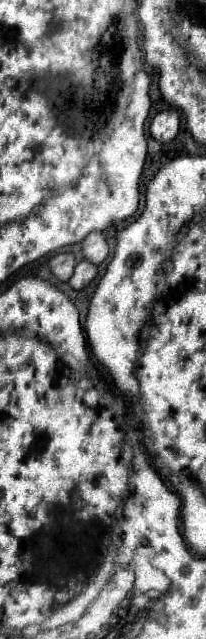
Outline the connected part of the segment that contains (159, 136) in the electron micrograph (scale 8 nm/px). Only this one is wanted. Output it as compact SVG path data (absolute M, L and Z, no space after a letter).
M169 109L169 111L161 111L151 119L149 125L149 133L155 141L159 143L169 143L175 139L179 131L179 113Z

